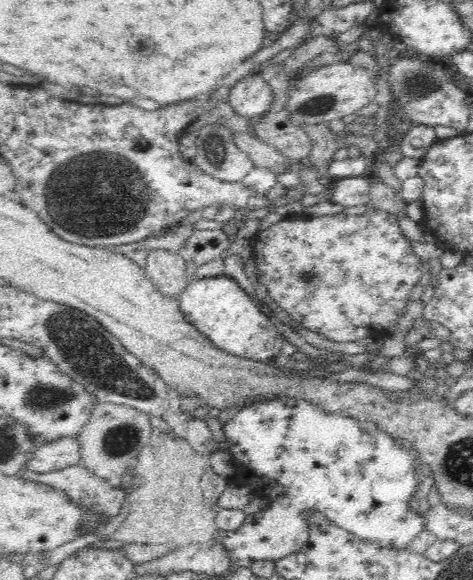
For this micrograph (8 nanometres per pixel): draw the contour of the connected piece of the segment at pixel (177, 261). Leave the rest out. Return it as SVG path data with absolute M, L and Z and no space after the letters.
M152 249L147 252L144 269L160 293L178 297L190 282L186 277L186 263L178 252Z

